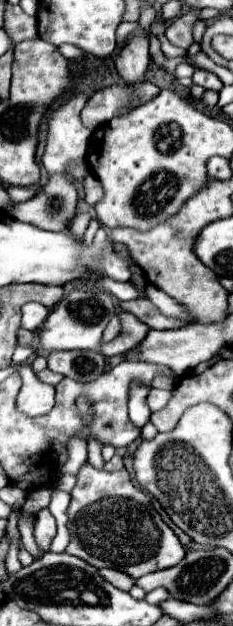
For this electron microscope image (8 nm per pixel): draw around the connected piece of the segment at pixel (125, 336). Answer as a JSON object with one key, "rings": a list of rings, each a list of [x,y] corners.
{"rings":[[[122,312],[118,317],[121,322],[120,335],[116,339],[112,339],[110,343],[102,343],[102,347],[100,347],[100,353],[106,357],[114,357],[114,355],[134,349],[150,331],[150,327],[146,323],[142,323],[140,319],[136,319],[128,312]]]}

